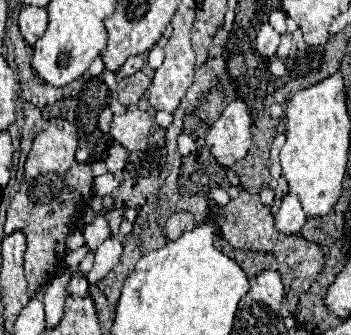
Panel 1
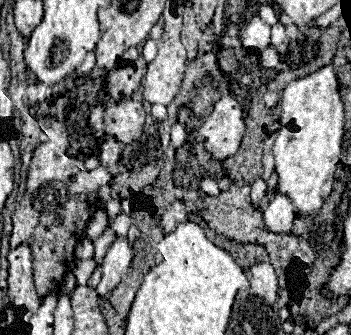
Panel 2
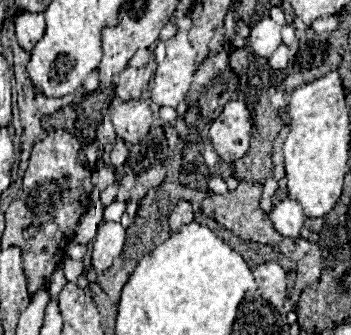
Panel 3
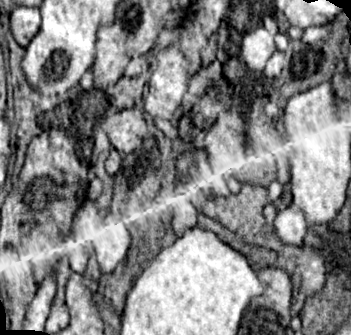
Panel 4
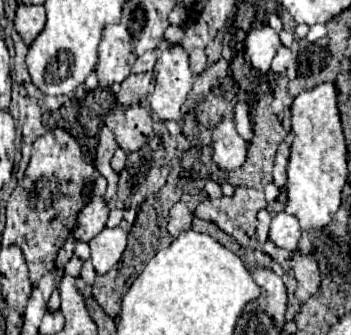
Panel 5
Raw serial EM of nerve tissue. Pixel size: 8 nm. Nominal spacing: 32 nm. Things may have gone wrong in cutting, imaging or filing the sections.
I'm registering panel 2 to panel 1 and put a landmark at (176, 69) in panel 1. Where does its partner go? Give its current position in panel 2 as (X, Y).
(168, 62)

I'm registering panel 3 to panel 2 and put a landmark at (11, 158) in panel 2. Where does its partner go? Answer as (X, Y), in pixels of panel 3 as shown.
(10, 154)

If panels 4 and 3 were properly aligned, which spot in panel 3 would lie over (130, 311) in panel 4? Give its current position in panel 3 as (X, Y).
(126, 306)

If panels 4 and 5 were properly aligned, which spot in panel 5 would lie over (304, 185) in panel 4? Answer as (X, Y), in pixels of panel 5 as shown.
(299, 187)

